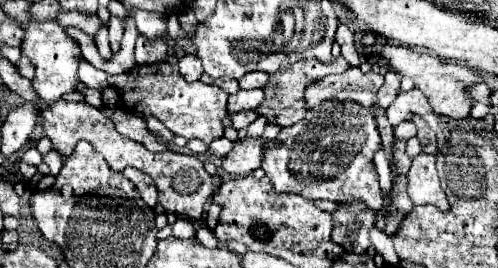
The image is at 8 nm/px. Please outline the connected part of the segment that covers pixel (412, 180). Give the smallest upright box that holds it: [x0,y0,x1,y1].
[407,152,451,212]

